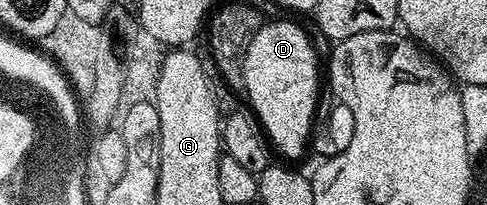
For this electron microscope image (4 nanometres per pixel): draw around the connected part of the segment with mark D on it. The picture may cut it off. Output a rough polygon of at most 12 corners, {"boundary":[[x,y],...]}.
{"boundary":[[262,22],[244,94],[270,144],[310,146],[317,62],[310,32]]}

